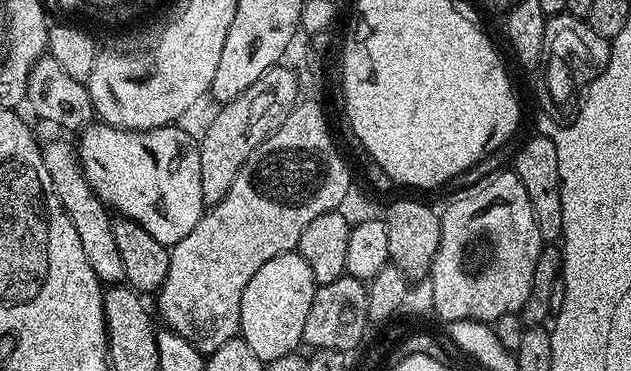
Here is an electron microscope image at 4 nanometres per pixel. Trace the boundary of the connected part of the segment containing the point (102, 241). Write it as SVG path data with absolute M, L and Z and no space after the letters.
M65 141L44 142L41 158L47 163L47 171L53 180L55 191L69 212L71 223L75 223L75 231L79 234L79 243L83 243L83 252L87 255L87 263L91 263L91 271L106 286L122 284L125 281L123 258L119 255L119 247L115 244L114 218L110 210L95 195L95 191L85 181L78 162L75 160L75 149Z

